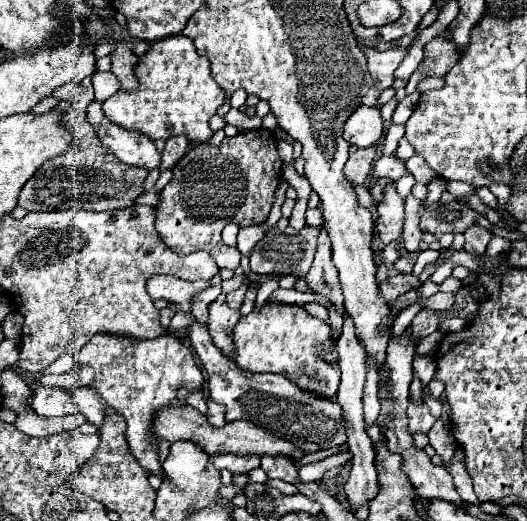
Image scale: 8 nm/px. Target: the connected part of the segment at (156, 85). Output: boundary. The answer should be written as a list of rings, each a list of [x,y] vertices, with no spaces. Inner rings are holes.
[[[183,34],[157,40],[137,64],[135,74],[139,78],[139,88],[117,92],[105,100],[105,116],[125,130],[145,134],[149,140],[169,140],[171,136],[183,134],[189,142],[209,142],[213,138],[209,120],[217,108],[223,106],[225,92],[213,80],[209,60],[195,52],[193,40]]]

